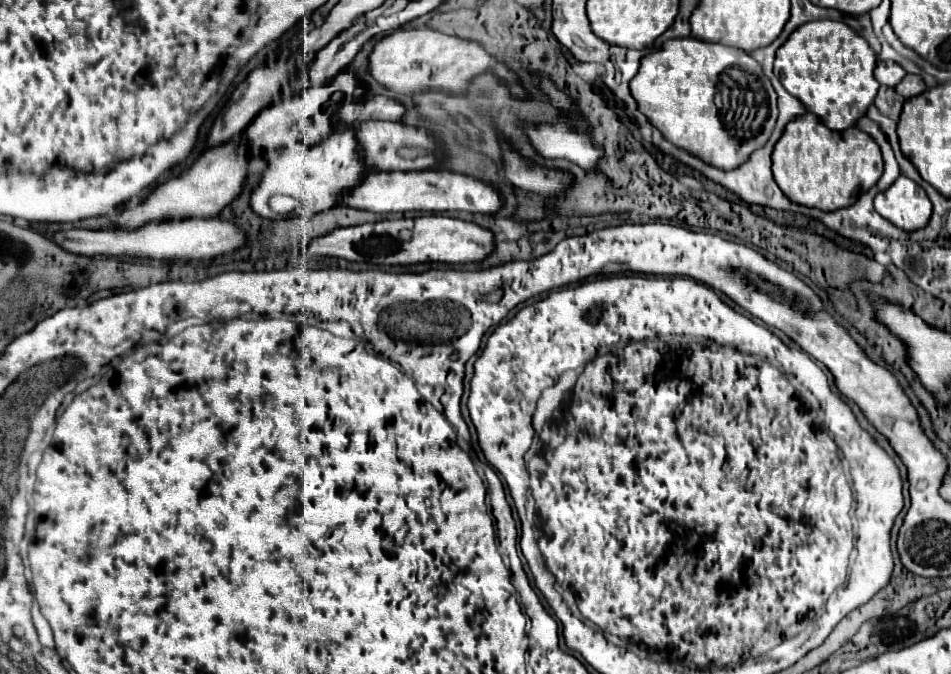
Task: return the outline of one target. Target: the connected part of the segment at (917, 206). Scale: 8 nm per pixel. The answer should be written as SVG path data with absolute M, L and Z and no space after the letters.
M900 175L890 189L874 197L874 207L884 219L904 231L922 229L932 215L932 203L926 191L904 175Z

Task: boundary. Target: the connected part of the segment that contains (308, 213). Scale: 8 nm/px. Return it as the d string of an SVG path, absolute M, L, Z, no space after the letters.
M336 129L326 139L312 147L304 147L302 143L294 147L282 147L274 155L268 157L266 171L262 173L258 185L254 187L250 195L250 209L266 219L280 219L274 211L268 207L268 199L272 195L288 195L298 201L296 209L286 215L298 215L298 217L312 217L328 207L334 207L338 203L338 195L362 179L364 163L358 155L358 145L354 139L352 129Z

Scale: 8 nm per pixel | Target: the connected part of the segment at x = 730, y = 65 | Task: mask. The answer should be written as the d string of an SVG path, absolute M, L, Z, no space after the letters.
M696 37L670 39L660 51L644 55L636 77L630 81L630 91L638 101L638 109L672 145L682 147L702 161L722 169L734 169L742 165L742 161L746 161L752 151L760 149L772 135L778 117L772 83L764 75L760 63L752 59L752 55L736 47L700 41Z

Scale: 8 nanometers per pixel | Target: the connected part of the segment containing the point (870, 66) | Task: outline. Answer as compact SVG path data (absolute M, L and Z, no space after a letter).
M820 19L800 25L778 49L774 73L786 91L798 97L804 107L818 115L834 131L854 127L858 117L872 105L880 83L874 79L876 53L864 37L840 21Z

